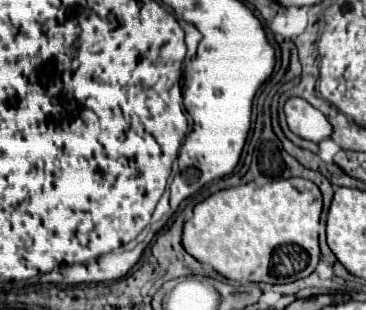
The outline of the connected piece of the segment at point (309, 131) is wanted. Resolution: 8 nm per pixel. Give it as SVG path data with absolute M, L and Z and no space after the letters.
M290 97L284 103L284 115L290 131L302 139L320 143L332 135L332 125L322 115L322 111L314 109L302 97Z

